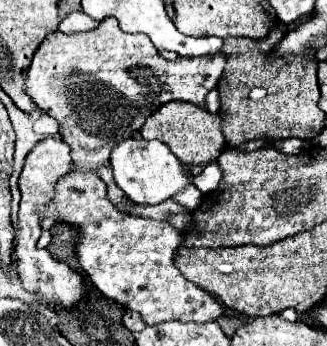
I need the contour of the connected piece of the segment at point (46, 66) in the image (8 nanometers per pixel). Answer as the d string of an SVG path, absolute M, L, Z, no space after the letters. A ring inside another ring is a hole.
M107 17L99 23L97 29L85 33L61 33L55 31L37 49L33 63L27 71L27 93L29 97L49 113L61 125L59 133L71 147L71 157L75 161L73 173L67 173L57 183L57 193L45 209L41 209L41 217L53 217L55 221L65 221L81 231L81 243L77 247L79 263L83 271L91 277L93 285L105 293L105 297L117 301L119 305L135 311L143 317L147 325L159 325L165 321L179 319L183 323L207 323L215 321L221 315L221 305L201 287L189 283L181 271L173 263L175 249L181 247L181 233L167 221L143 219L135 215L121 213L109 199L107 187L97 177L97 169L109 163L109 155L113 147L131 137L135 131L141 129L145 119L169 101L189 101L199 107L205 107L205 95L223 75L227 63L225 53L211 53L191 59L163 59L155 45L149 41L147 35L129 35L123 33L113 17Z

